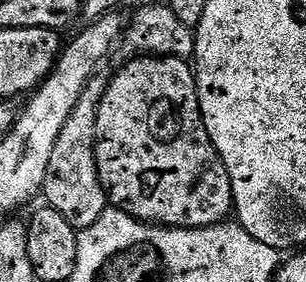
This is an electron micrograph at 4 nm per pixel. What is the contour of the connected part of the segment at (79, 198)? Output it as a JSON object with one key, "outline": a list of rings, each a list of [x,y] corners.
{"outline":[[[94,76],[83,88],[79,102],[68,117],[55,143],[47,165],[43,198],[50,207],[62,213],[77,232],[91,228],[107,208],[107,195],[99,180],[97,157],[93,151],[97,131],[97,108],[105,95],[106,79]]]}

